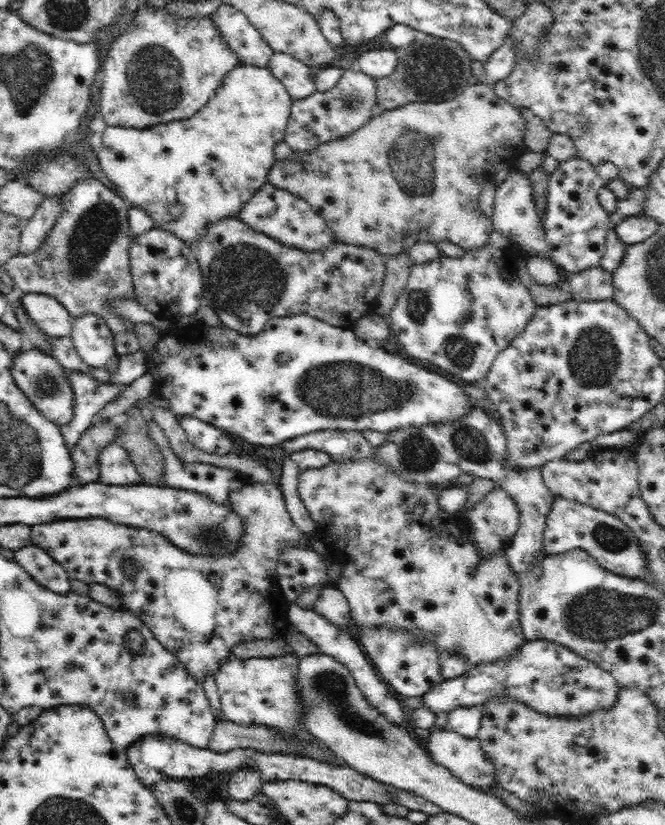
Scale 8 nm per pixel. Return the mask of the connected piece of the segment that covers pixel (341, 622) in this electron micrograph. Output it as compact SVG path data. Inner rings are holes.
M324 586L313 609L332 624L350 632L351 610L347 598L335 586Z

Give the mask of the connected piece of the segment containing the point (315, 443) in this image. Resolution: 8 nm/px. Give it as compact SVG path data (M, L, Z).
M340 429L319 430L296 436L296 438L284 441L282 448L286 450L289 456L293 452L307 448L322 450L336 462L342 462L349 458L370 457L374 450L374 447L366 441L362 431Z

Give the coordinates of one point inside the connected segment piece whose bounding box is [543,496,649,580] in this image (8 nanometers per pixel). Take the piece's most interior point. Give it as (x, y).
(570, 525)

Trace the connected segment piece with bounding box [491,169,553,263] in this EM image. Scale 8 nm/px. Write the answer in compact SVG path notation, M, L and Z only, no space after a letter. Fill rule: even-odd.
M511 169L506 179L497 185L494 210L491 216L493 228L501 232L510 243L520 244L529 256L538 255L551 260L550 246L542 227L542 213L535 205L532 185L528 175L521 170Z

